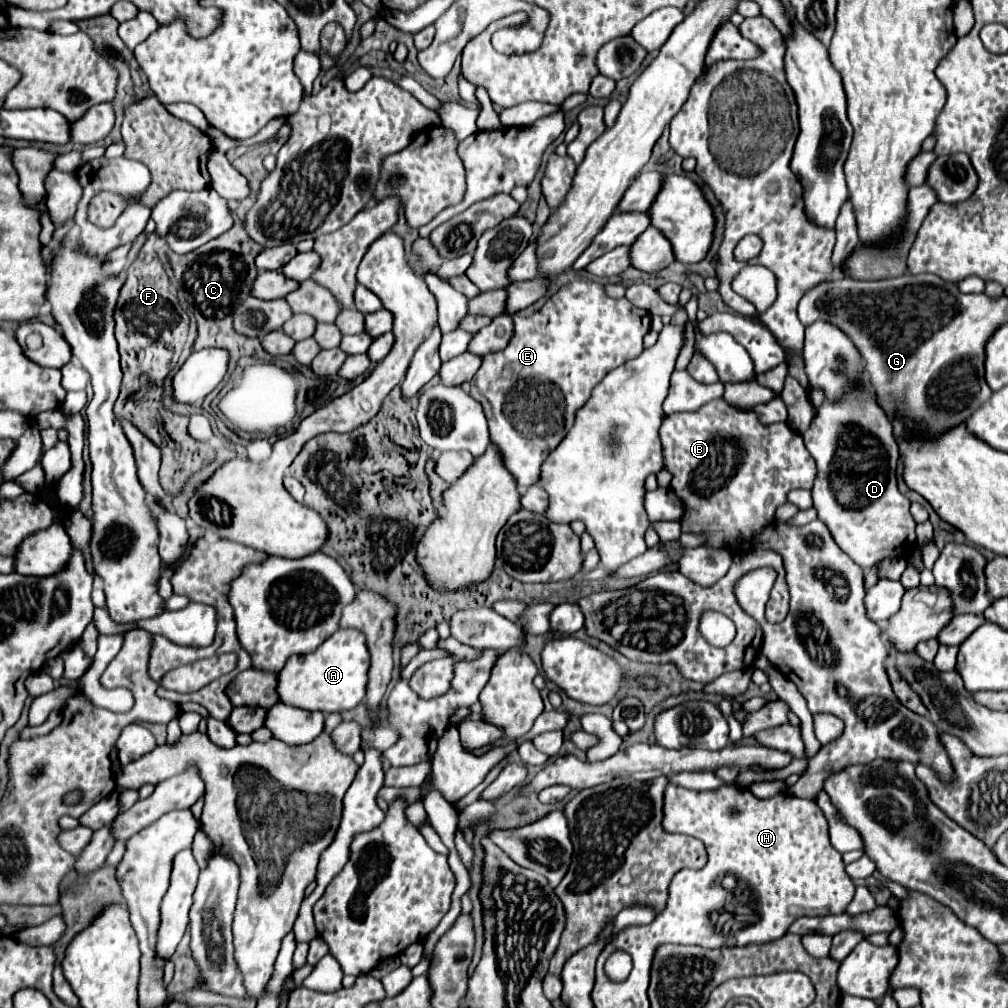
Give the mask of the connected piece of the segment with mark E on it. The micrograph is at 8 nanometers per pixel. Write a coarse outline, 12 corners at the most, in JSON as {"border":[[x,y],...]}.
{"border":[[573,281],[471,395],[519,495],[651,315]]}

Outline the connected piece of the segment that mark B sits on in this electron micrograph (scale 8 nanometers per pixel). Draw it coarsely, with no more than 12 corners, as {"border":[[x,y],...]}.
{"border":[[661,423],[683,533],[749,549],[817,467],[787,423]]}

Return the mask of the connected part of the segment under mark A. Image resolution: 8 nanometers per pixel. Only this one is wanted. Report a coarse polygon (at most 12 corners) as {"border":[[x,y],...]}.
{"border":[[339,629],[279,671],[283,703],[349,711],[365,701],[369,649]]}

